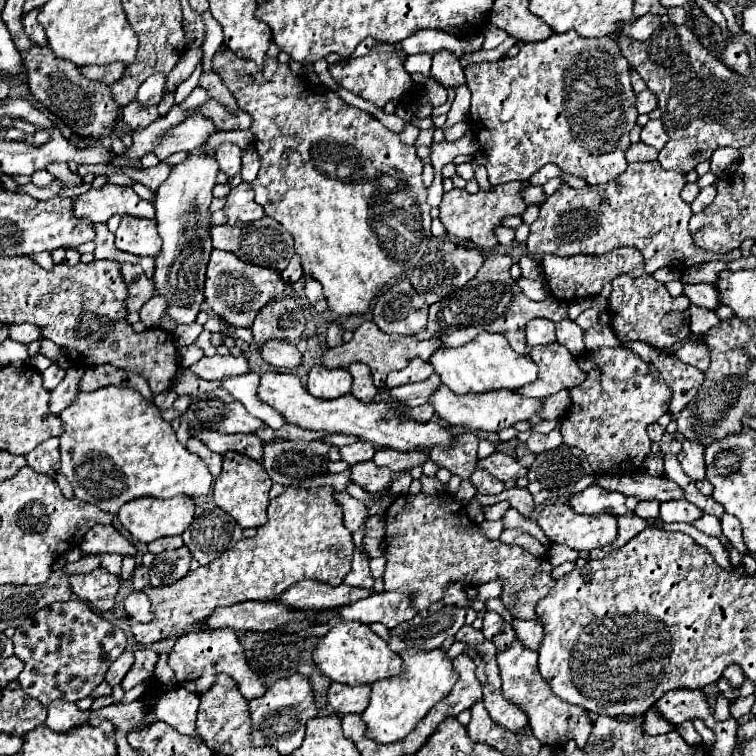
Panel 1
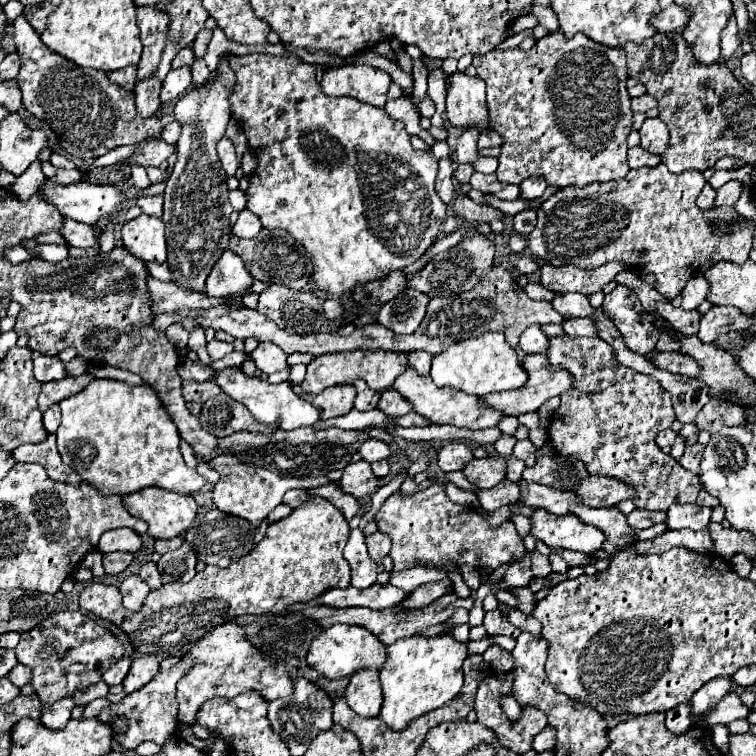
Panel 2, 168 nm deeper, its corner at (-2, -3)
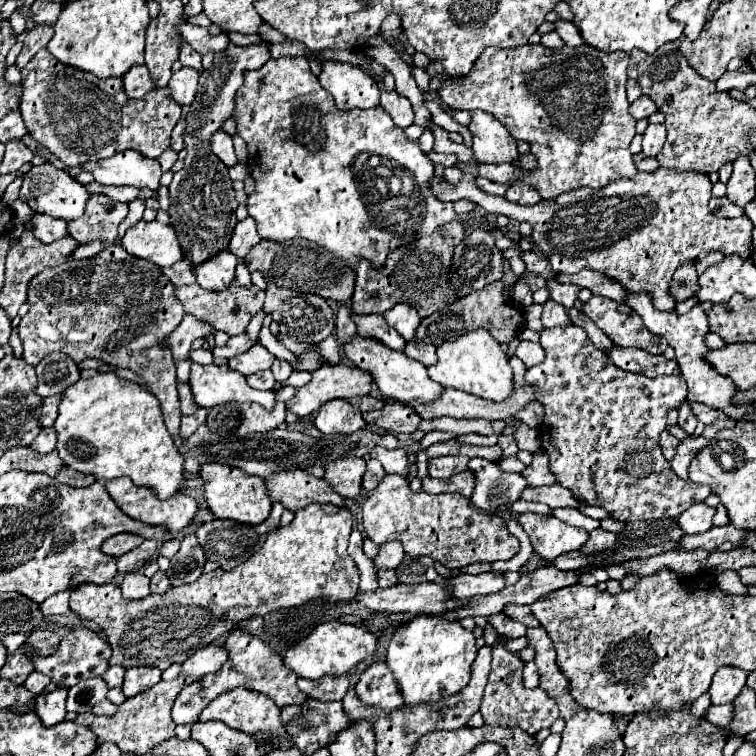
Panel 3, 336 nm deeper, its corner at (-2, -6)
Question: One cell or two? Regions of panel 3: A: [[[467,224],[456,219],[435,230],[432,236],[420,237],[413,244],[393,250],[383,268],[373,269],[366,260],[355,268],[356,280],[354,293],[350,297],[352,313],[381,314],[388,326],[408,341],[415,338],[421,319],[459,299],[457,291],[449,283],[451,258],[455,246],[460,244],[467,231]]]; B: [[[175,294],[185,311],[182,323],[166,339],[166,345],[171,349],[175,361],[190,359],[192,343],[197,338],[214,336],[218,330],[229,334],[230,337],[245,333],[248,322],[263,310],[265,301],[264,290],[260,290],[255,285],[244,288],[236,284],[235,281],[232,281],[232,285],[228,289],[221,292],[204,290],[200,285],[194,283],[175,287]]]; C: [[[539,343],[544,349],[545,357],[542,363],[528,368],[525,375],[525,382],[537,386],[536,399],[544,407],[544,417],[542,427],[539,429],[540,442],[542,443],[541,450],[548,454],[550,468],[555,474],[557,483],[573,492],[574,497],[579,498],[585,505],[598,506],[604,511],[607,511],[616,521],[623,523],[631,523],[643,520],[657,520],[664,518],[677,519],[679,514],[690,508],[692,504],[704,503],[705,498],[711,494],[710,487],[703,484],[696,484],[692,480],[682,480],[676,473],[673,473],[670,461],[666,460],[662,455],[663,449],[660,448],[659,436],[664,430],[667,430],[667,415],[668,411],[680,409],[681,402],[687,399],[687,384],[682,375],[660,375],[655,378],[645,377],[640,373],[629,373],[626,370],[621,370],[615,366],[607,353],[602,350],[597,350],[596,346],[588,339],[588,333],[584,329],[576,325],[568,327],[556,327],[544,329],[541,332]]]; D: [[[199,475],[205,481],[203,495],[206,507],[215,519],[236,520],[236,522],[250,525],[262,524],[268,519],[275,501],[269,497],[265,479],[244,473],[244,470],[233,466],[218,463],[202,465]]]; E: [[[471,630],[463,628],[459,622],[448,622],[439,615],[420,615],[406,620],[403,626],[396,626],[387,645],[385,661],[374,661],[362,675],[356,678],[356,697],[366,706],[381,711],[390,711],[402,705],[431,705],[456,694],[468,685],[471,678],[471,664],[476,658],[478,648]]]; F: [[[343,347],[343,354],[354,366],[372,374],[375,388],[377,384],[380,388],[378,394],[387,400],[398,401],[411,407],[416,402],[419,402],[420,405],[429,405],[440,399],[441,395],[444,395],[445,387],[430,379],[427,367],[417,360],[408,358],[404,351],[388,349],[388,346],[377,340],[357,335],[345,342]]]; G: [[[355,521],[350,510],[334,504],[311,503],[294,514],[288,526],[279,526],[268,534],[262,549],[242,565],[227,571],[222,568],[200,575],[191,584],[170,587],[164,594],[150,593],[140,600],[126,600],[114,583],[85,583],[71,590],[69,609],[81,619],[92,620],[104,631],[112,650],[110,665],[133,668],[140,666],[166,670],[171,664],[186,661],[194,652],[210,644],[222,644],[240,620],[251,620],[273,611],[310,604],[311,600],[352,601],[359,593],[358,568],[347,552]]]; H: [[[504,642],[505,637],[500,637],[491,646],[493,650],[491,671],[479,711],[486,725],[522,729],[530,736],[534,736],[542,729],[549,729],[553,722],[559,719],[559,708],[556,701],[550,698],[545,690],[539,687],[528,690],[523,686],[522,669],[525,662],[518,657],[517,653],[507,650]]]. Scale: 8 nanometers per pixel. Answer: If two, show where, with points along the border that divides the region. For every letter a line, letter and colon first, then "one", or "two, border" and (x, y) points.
A: two, border (383, 315), (396, 303), (403, 302), (409, 304), (421, 318)
B: two, border (185, 314), (191, 314), (197, 319), (207, 321), (215, 331)
C: one
D: one
E: two, border (385, 661), (395, 679), (403, 704)
F: one
G: one
H: one

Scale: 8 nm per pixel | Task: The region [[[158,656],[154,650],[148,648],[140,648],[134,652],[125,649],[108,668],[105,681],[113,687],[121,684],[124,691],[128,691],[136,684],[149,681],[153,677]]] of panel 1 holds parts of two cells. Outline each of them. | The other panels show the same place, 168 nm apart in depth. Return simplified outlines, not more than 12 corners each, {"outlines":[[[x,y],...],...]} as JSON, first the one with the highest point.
{"outlines":[[[148,648],[134,651],[135,662],[121,682],[124,691],[149,681],[158,654]],[[125,649],[110,665],[105,681],[121,684],[134,662],[134,652]]]}

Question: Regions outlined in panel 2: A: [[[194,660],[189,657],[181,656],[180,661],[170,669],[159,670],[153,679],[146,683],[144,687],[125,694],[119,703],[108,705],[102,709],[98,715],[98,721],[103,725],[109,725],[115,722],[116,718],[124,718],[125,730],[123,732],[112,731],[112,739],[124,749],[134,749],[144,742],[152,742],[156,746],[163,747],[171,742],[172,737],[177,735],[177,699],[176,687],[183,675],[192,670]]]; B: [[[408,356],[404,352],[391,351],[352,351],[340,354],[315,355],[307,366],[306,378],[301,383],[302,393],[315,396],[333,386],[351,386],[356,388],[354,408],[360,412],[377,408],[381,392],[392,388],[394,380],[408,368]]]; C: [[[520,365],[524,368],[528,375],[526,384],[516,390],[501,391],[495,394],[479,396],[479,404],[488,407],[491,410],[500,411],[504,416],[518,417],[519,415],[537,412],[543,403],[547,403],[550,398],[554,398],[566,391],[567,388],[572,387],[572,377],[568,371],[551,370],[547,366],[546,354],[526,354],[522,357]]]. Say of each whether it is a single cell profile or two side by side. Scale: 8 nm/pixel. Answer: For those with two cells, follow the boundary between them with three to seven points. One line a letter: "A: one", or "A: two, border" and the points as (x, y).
A: one
B: two, border (353, 384), (357, 379), (361, 379), (371, 388), (380, 392)
C: one

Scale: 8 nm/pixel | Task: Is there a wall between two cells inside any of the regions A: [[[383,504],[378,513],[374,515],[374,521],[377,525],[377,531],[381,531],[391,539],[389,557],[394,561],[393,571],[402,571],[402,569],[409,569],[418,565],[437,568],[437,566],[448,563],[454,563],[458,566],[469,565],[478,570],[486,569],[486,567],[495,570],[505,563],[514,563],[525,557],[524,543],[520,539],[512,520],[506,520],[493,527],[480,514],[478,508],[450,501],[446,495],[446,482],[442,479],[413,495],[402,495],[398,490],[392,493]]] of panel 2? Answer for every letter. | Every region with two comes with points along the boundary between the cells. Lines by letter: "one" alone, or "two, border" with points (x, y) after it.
A: one

